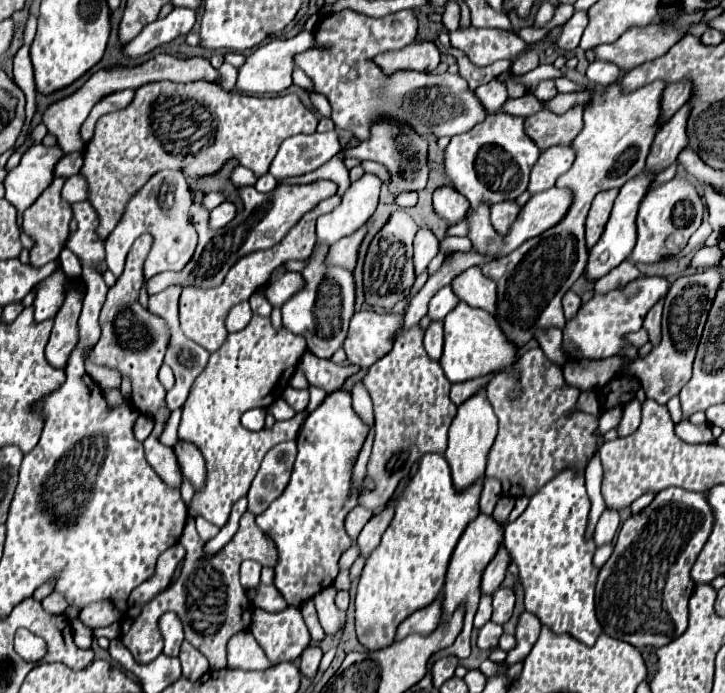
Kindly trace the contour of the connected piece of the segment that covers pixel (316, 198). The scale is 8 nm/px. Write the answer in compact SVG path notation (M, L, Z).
M316 181L316 183L310 183L310 185L288 185L288 183L278 183L270 193L258 193L254 187L244 187L240 189L240 197L244 199L244 211L238 213L234 217L234 221L230 221L226 227L222 229L212 229L208 227L206 223L204 225L198 225L198 223L192 223L198 231L198 247L196 247L196 253L194 257L190 259L190 263L186 265L184 271L180 273L172 273L172 271L166 271L166 273L158 273L156 277L152 277L148 283L146 283L146 291L148 295L156 295L160 293L162 289L166 289L168 285L172 283L180 283L180 285L196 285L196 287L216 287L224 281L228 269L240 259L244 257L246 253L250 251L258 251L258 249L268 249L272 245L276 245L284 235L286 231L298 223L298 219L314 209L320 201L332 197L336 193L338 185L334 181Z

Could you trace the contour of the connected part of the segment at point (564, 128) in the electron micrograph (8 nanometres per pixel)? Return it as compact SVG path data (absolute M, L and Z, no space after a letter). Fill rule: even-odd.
M574 107L570 111L566 111L564 115L554 115L552 111L538 111L538 115L532 115L532 117L526 117L526 133L530 135L530 139L534 143L538 143L538 149L544 151L552 145L558 145L562 141L572 141L582 129L582 109L580 107Z

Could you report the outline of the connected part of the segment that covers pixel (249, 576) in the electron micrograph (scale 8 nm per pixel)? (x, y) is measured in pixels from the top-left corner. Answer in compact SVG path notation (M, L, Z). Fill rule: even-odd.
M248 559L242 563L239 575L240 583L244 589L252 589L260 583L260 569L262 569L262 565L258 561Z

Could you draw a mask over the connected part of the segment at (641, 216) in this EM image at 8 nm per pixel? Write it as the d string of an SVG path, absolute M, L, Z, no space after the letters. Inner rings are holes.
M674 177L654 189L640 203L638 211L638 241L632 251L632 261L638 263L660 263L668 255L680 253L686 245L690 235L700 227L704 217L704 203L696 191L696 187L680 177Z

